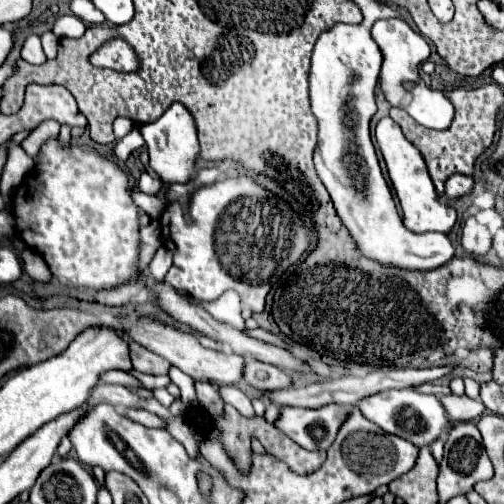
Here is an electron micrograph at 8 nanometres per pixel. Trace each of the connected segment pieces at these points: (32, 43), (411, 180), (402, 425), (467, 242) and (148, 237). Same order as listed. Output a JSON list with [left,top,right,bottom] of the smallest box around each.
[[21,36,47,64],[375,116,457,234],[357,390,451,448],[461,218,491,258],[139,222,161,270]]

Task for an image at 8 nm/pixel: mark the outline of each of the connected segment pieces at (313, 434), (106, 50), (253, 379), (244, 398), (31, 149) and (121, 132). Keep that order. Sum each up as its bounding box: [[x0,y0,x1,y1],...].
[[277,406,351,450],[91,38,139,72],[243,362,291,390],[213,384,255,418],[21,120,59,158],[113,118,133,140]]

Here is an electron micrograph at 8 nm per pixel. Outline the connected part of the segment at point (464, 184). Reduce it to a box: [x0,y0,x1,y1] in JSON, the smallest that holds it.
[445,174,473,198]

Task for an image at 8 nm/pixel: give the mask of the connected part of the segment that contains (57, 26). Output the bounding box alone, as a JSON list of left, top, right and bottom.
[53,14,87,38]

